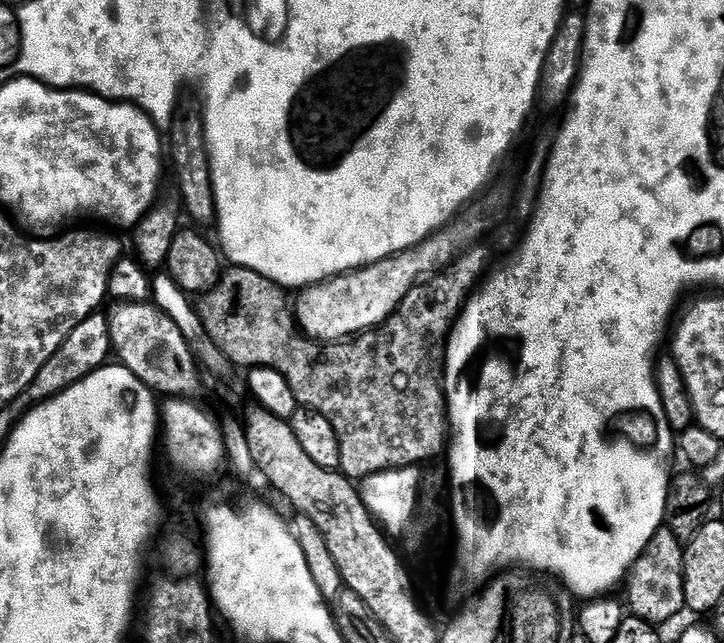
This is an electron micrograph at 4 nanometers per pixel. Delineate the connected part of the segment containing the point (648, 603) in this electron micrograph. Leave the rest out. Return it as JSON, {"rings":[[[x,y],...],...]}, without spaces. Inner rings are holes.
{"rings":[[[671,527],[659,528],[654,538],[646,546],[646,550],[632,567],[626,577],[628,584],[628,600],[626,604],[633,613],[653,612],[656,616],[676,616],[688,603],[688,595],[684,589],[684,553],[685,545],[670,530]]]}

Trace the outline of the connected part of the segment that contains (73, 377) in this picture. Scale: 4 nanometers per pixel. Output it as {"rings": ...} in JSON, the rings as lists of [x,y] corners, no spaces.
{"rings":[[[103,311],[95,312],[90,318],[86,318],[86,322],[77,326],[76,330],[70,334],[70,338],[66,338],[64,345],[56,351],[54,358],[50,358],[50,362],[46,362],[46,366],[42,366],[38,378],[34,378],[34,382],[16,399],[15,407],[17,409],[28,410],[46,400],[52,400],[60,392],[65,392],[79,380],[85,380],[90,373],[98,371],[99,368],[105,367],[109,363],[108,355],[111,352],[113,355],[114,352],[114,344],[112,348],[114,324],[109,317],[107,320],[104,315]]]}

